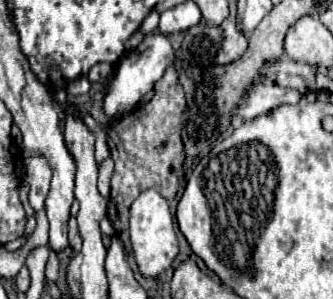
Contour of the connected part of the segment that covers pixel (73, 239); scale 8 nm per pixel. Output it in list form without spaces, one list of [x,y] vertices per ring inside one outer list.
[[[75,219],[69,221],[69,245],[71,245],[71,249],[73,249],[75,253],[81,249],[81,235],[79,235],[79,231],[77,231],[77,221],[75,221]]]

